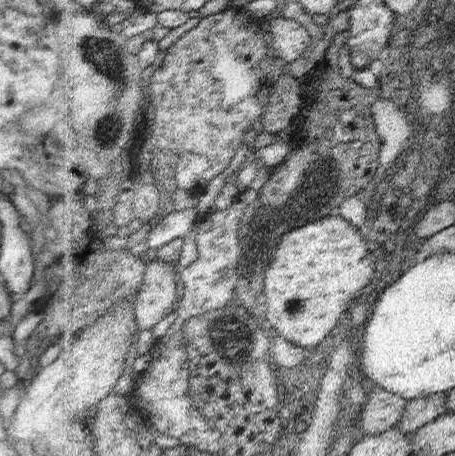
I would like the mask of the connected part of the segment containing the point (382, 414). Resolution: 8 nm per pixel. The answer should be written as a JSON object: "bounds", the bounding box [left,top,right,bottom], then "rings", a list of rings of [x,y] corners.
{"bounds":[354,385,410,436],"rings":[[[378,385],[371,389],[368,397],[362,416],[354,420],[359,436],[378,436],[394,429],[404,418],[410,402]]]}

